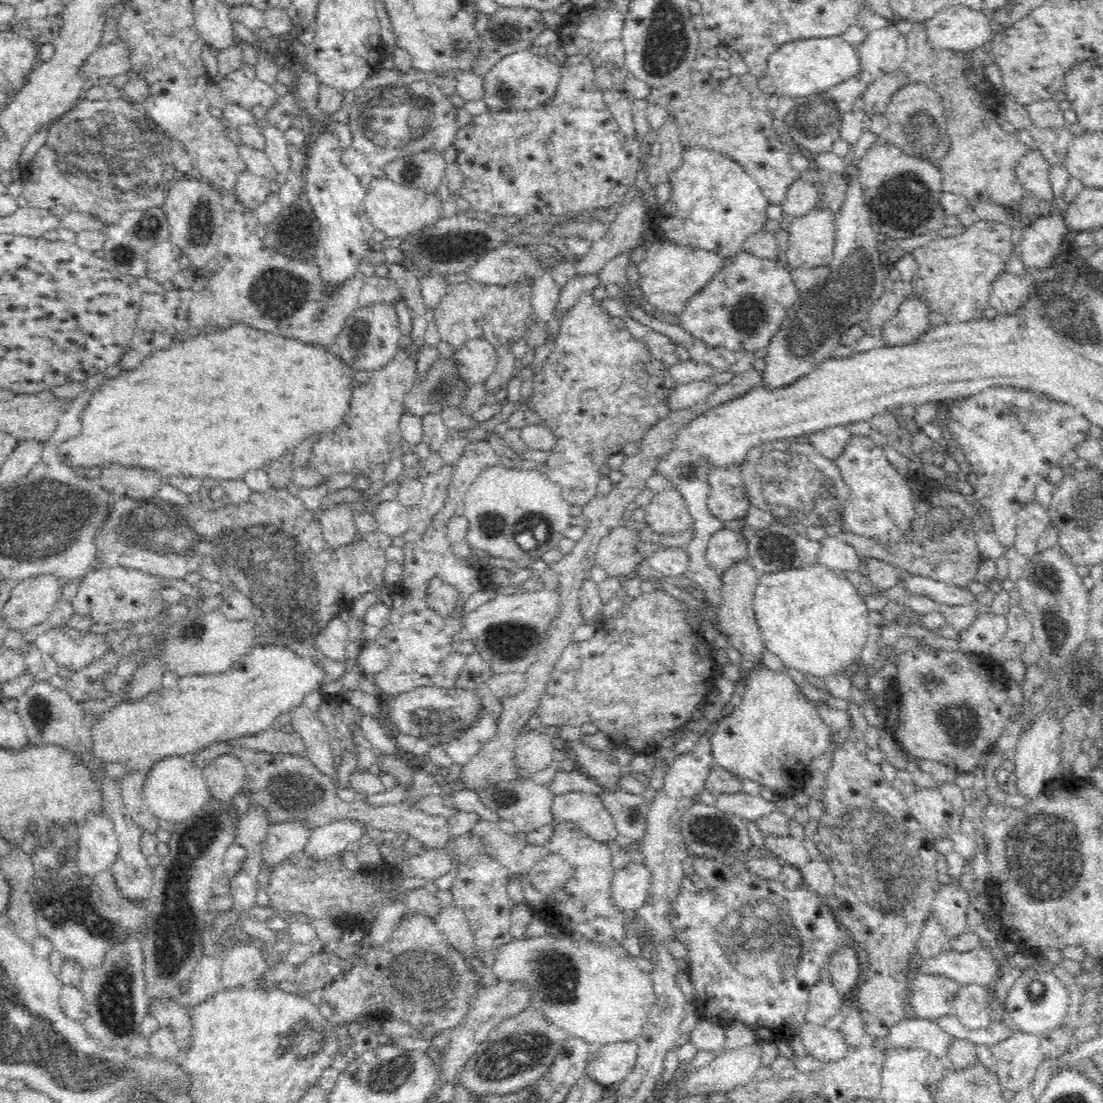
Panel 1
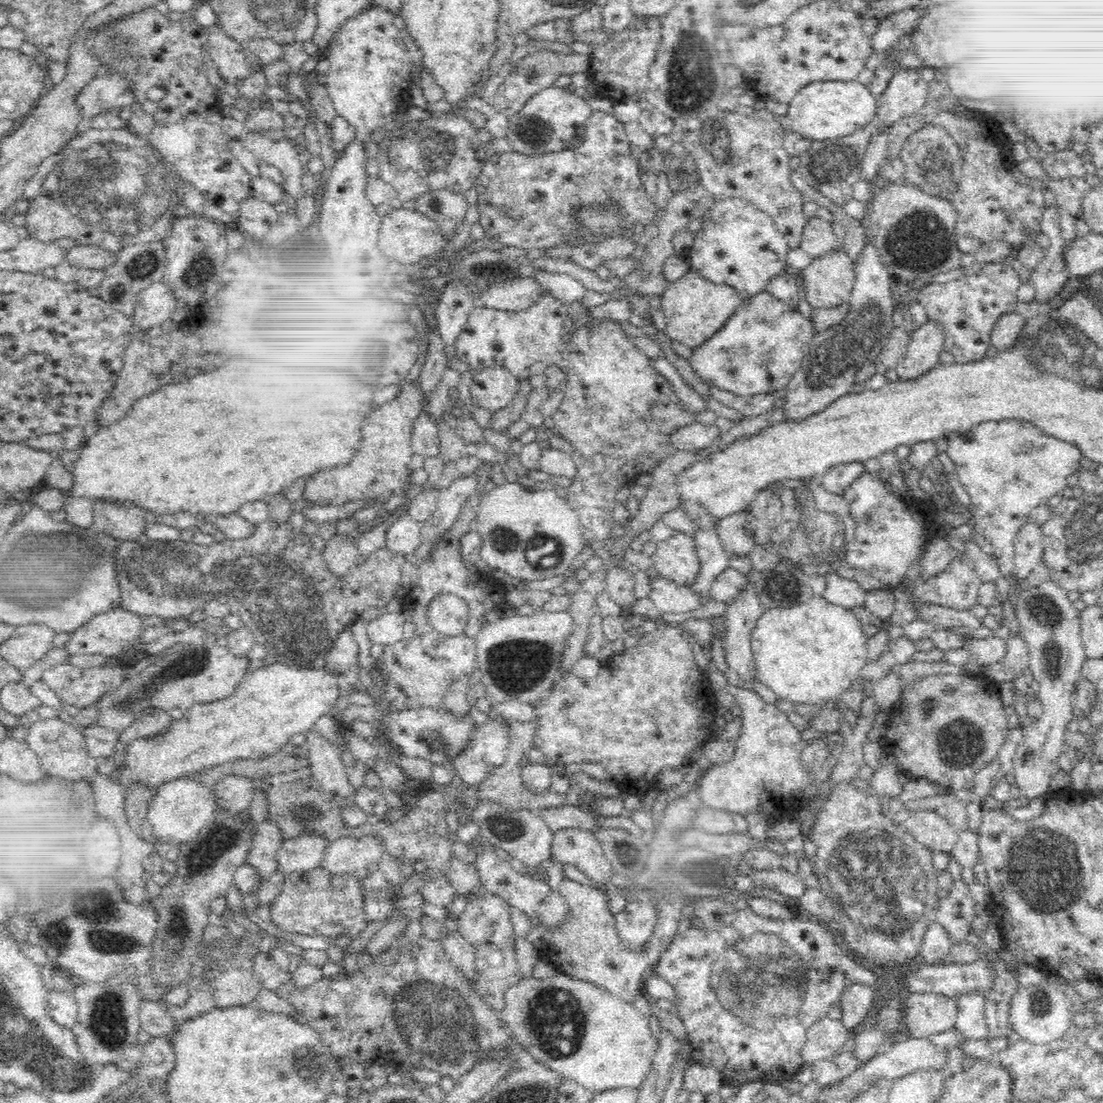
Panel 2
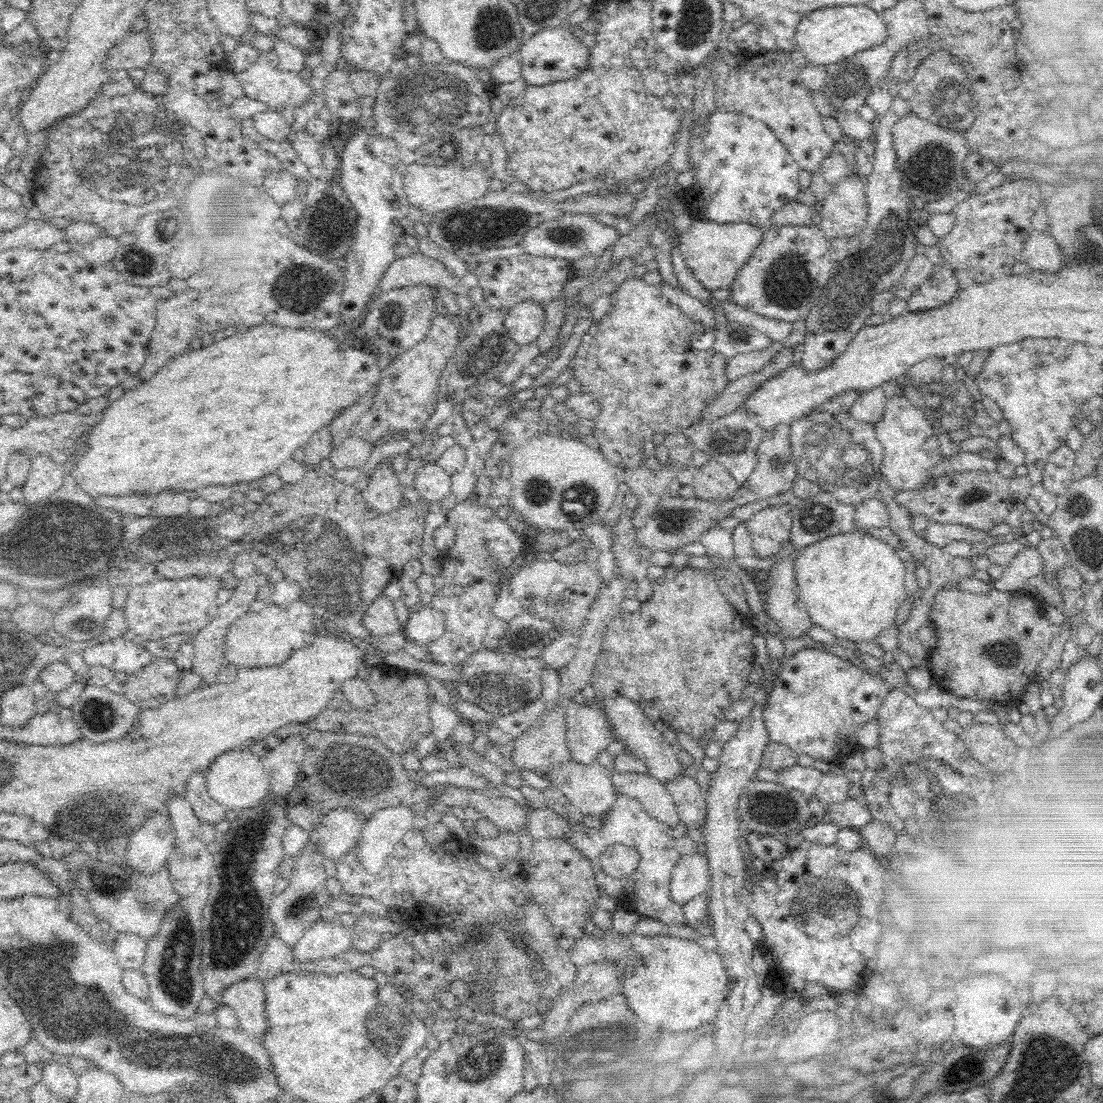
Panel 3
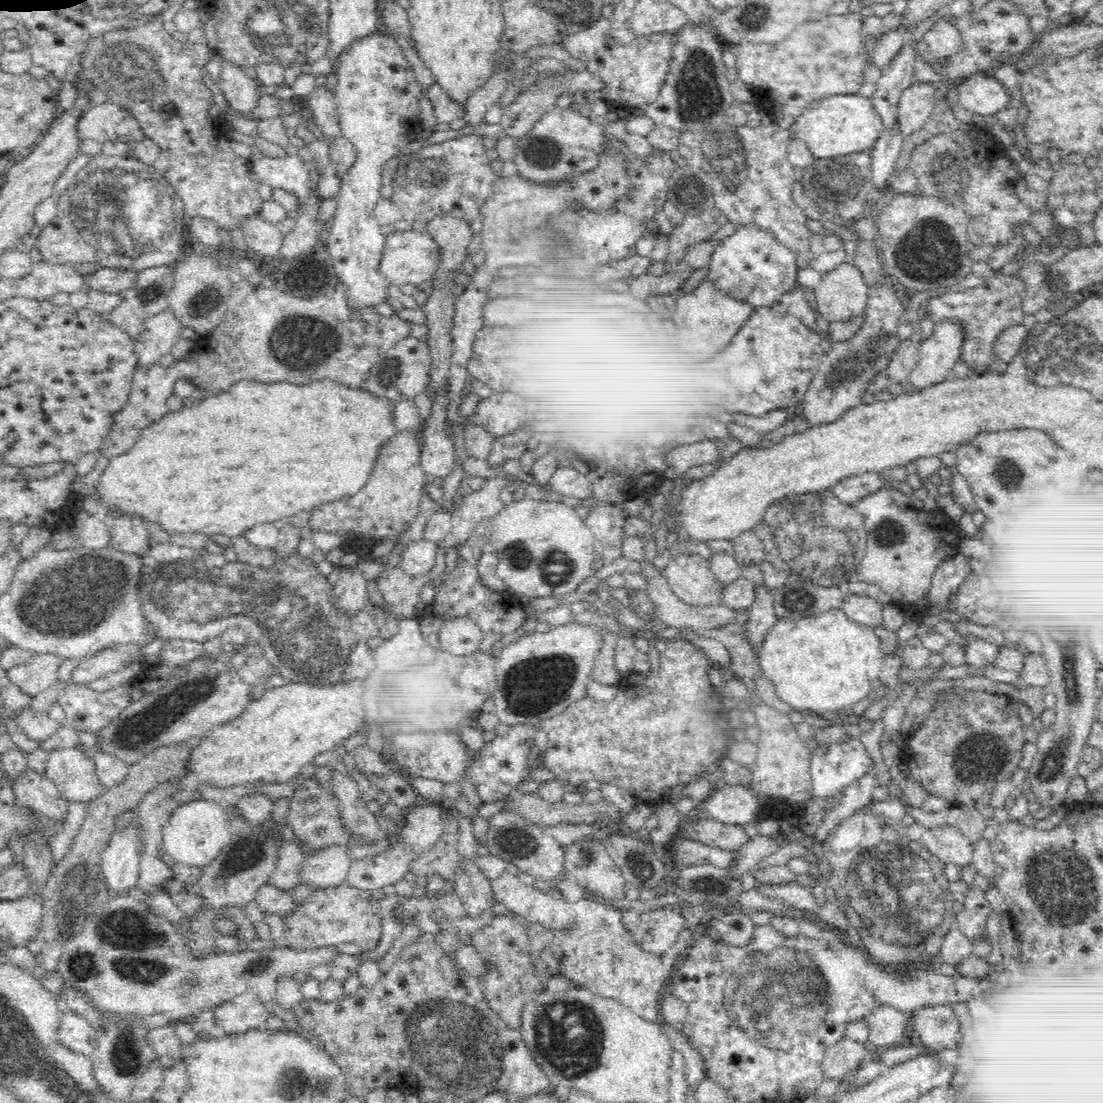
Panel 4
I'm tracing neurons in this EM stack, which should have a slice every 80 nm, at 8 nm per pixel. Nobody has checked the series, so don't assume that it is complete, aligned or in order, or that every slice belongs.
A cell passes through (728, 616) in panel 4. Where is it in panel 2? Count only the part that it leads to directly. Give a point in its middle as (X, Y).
(670, 598)

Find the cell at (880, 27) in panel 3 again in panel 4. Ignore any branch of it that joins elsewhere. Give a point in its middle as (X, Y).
(834, 126)

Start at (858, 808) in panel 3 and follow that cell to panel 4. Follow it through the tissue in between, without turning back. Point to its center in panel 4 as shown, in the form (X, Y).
(791, 895)

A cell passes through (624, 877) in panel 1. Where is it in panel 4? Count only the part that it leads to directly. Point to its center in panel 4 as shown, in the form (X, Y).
(659, 930)

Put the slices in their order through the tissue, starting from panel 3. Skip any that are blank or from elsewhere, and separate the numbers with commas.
3, 1, 2, 4

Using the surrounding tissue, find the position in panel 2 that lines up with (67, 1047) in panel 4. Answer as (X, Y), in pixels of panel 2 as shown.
(49, 1024)

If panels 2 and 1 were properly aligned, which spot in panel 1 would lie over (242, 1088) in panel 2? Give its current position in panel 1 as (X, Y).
(243, 1070)

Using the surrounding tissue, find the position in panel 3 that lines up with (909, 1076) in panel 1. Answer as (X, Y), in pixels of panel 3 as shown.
(986, 1013)

